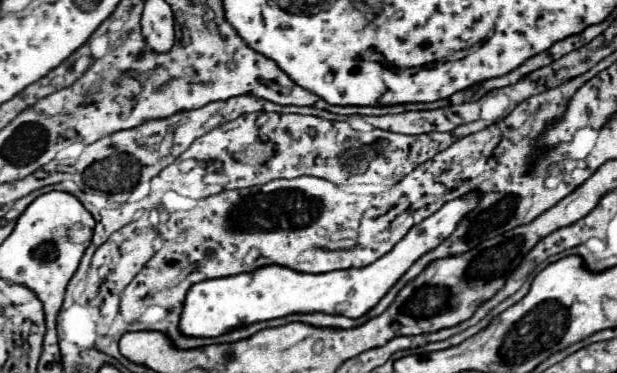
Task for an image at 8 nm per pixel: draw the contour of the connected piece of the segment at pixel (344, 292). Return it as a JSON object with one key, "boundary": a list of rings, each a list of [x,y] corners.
{"boundary":[[[471,192],[463,198],[447,202],[441,210],[415,224],[391,252],[375,260],[365,268],[335,270],[327,274],[301,274],[283,266],[265,266],[255,272],[203,280],[193,284],[187,292],[185,306],[179,320],[179,332],[193,338],[215,338],[233,328],[241,328],[253,322],[265,322],[273,318],[283,318],[289,314],[341,314],[347,318],[361,318],[369,312],[391,288],[393,284],[419,260],[423,254],[437,248],[461,222],[461,218],[473,210],[479,202],[479,194]]]}

